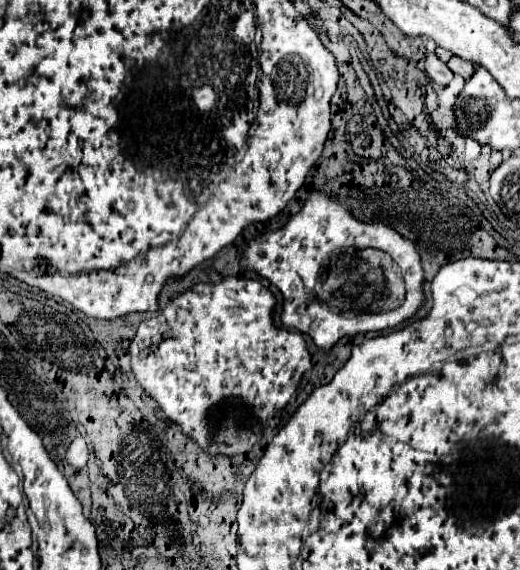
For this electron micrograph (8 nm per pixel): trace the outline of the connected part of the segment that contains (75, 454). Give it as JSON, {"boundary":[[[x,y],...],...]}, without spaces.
{"boundary":[[[76,437],[68,447],[66,447],[66,463],[76,467],[76,469],[82,469],[88,461],[88,447],[86,447],[86,441],[84,437]]]}

